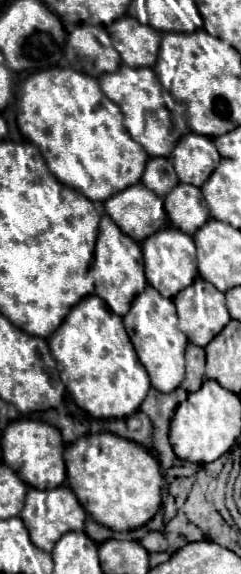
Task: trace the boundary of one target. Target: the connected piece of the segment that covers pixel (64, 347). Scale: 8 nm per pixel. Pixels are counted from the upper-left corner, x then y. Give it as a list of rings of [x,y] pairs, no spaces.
[[[91,294],[73,306],[63,326],[47,342],[59,376],[79,408],[93,418],[125,418],[139,410],[151,388],[149,376],[127,338],[123,320],[111,314],[99,296]]]

